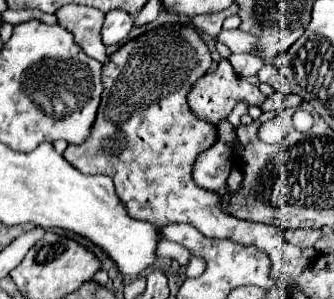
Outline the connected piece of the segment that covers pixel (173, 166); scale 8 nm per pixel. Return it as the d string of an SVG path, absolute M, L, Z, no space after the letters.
M183 24L159 26L159 28L147 30L145 34L141 34L141 36L137 36L137 38L125 42L125 44L123 44L117 52L113 52L113 54L109 56L109 60L103 64L101 80L103 80L105 90L103 90L103 100L101 100L101 106L99 106L99 112L97 112L97 120L95 120L95 128L91 130L91 136L89 136L87 142L83 142L83 144L69 144L67 150L63 152L63 156L65 156L65 160L67 160L71 166L75 166L75 168L77 168L79 172L83 172L83 174L105 174L105 176L109 176L109 178L115 182L115 192L117 192L119 200L123 202L123 206L127 208L127 214L129 214L131 218L151 222L151 224L157 226L157 228L159 228L159 226L165 226L165 224L171 224L171 222L187 222L187 224L195 226L195 228L197 228L203 236L207 236L207 238L229 238L229 240L239 242L239 244L253 244L253 246L257 246L257 248L263 248L263 250L269 254L271 266L275 268L273 272L279 274L279 278L275 278L275 280L281 280L281 282L283 282L281 276L287 276L287 278L293 278L293 280L295 280L295 278L299 276L297 272L303 272L305 266L311 262L313 250L301 250L301 252L299 252L299 248L289 246L289 244L285 242L285 238L283 238L283 230L279 230L277 226L261 224L261 222L251 222L251 220L241 220L241 218L235 218L235 216L227 214L227 212L221 208L219 196L217 196L215 192L207 192L207 190L195 186L195 182L193 182L193 178L191 178L191 168L193 168L195 158L197 158L203 150L207 150L213 142L217 142L217 128L215 128L213 124L207 124L207 122L199 120L199 118L191 112L191 108L187 108L187 94L189 94L191 86L193 86L195 80L199 80L209 68L211 68L211 54L209 54L209 50L207 50L205 42L201 40L201 36L199 36L191 26L183 26Z

